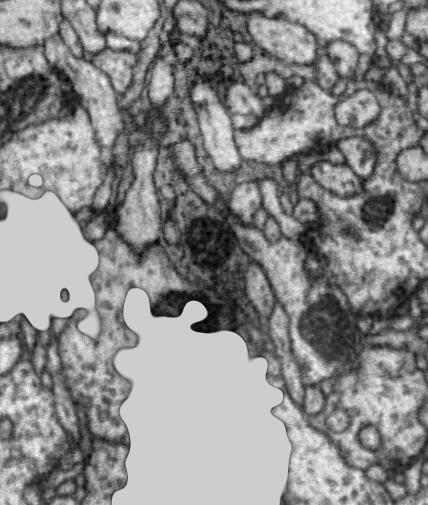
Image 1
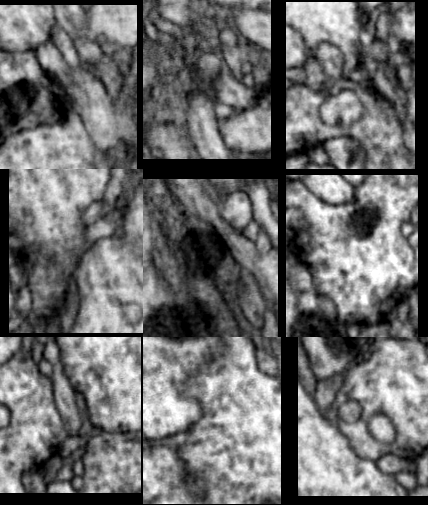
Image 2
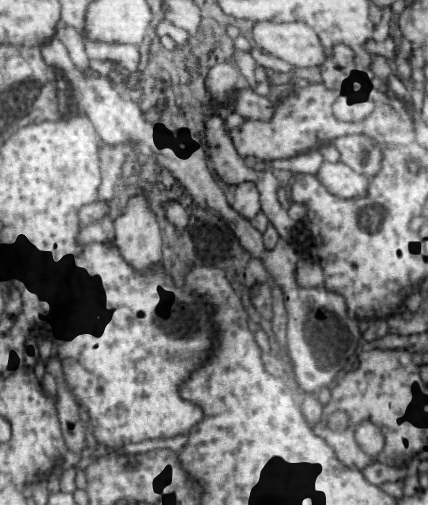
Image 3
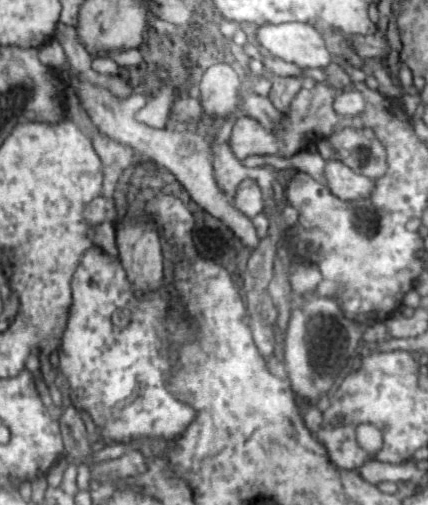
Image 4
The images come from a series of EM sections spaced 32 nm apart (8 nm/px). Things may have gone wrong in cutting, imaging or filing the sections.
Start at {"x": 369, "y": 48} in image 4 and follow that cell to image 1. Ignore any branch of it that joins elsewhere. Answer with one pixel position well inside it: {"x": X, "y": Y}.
{"x": 395, "y": 50}

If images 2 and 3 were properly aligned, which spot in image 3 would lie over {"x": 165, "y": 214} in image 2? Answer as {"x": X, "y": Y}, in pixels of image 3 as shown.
{"x": 173, "y": 204}

